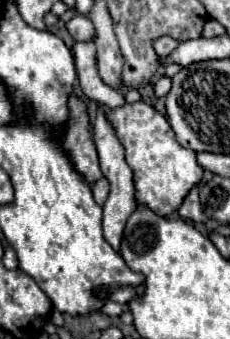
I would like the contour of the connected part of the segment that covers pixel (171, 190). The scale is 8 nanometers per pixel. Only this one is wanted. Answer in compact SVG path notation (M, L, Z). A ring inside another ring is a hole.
M145 101L131 105L125 103L119 109L111 109L109 119L125 147L127 165L133 171L137 205L147 205L159 217L167 217L177 211L191 187L203 179L203 169L197 163L197 153L193 149L181 147L169 121Z

